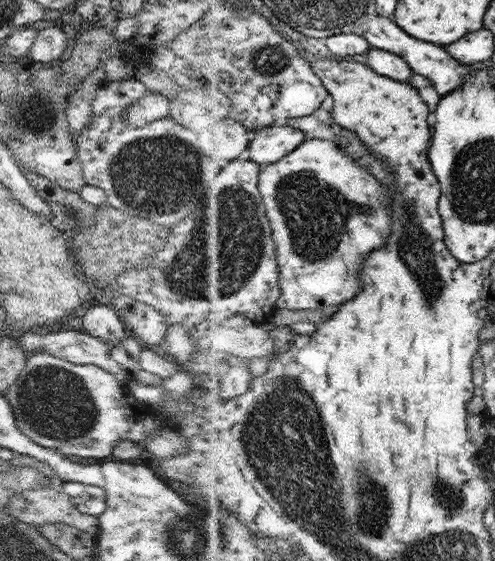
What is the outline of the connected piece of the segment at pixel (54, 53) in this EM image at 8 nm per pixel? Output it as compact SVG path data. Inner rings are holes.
M50 26L37 31L30 55L34 62L50 63L64 57L64 53L68 52L69 48L63 27Z

